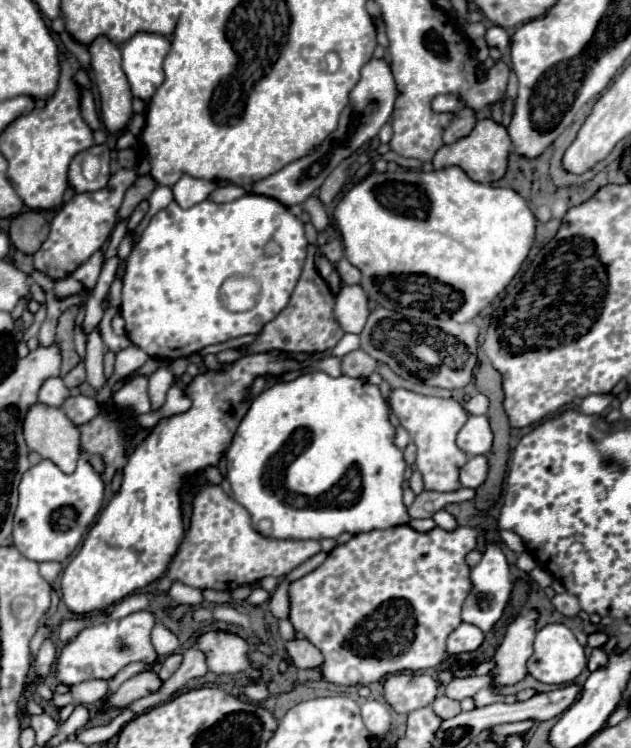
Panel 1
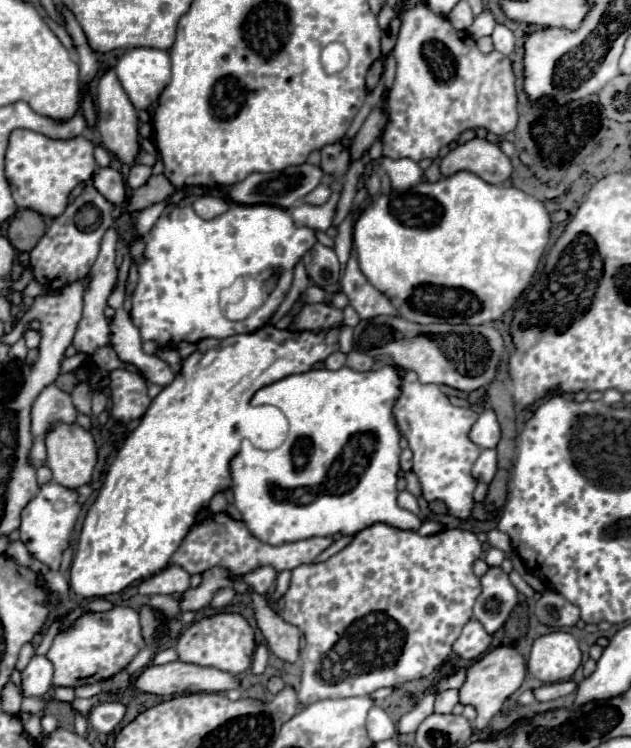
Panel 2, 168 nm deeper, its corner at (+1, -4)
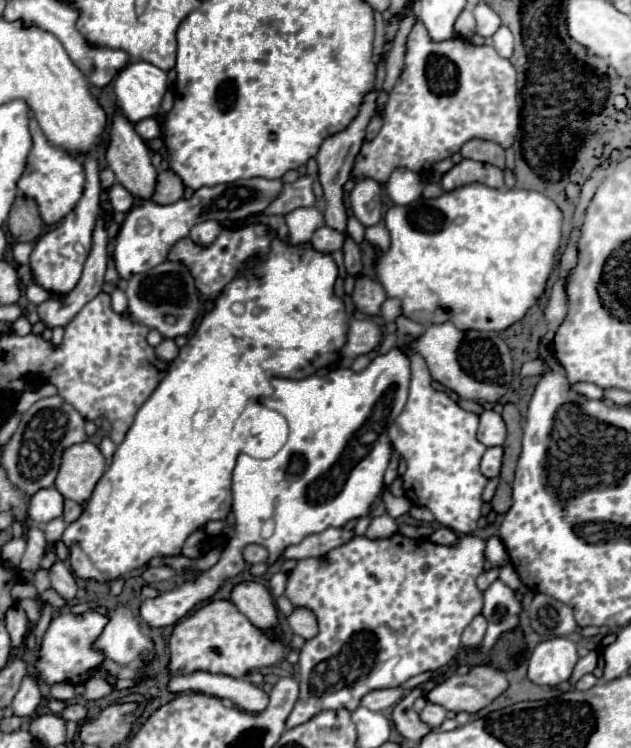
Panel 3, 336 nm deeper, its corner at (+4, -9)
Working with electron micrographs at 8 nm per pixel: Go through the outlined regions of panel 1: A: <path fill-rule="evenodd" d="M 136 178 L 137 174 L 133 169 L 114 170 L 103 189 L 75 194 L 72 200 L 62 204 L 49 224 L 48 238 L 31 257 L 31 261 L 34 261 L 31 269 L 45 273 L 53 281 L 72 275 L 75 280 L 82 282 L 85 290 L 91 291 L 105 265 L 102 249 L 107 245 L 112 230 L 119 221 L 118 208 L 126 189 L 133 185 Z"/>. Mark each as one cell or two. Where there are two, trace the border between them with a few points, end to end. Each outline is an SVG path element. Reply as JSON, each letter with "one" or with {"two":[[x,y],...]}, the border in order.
{"A":{"two":[[101,250],[96,250],[71,274]]}}

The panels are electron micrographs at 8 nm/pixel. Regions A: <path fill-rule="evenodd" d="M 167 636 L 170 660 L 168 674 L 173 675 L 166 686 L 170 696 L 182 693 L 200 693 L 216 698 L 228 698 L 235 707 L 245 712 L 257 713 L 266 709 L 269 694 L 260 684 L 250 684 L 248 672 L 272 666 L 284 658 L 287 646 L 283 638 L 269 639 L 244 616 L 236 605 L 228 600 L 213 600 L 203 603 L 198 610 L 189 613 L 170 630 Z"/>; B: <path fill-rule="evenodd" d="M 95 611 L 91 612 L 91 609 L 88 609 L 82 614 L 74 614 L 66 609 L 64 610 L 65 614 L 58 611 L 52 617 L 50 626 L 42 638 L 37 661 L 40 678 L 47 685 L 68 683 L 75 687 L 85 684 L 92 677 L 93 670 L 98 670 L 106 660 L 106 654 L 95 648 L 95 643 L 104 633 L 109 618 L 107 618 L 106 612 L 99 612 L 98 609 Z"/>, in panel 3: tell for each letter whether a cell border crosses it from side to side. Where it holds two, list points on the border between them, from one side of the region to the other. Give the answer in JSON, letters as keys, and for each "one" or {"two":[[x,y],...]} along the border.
{"A":{"two":[[173,676],[202,669],[213,673],[226,673],[234,677],[247,678]]},"B":"one"}

